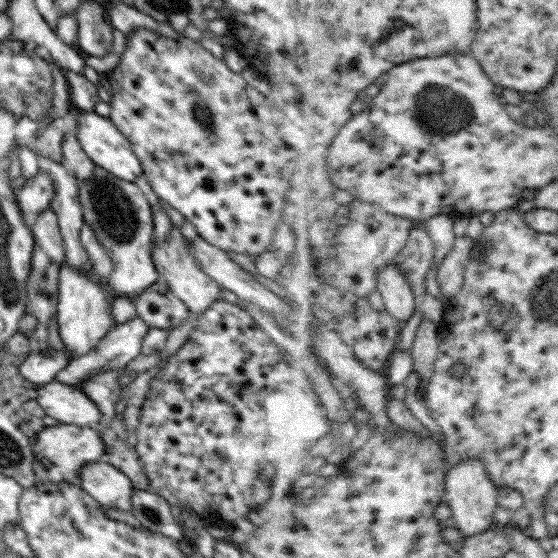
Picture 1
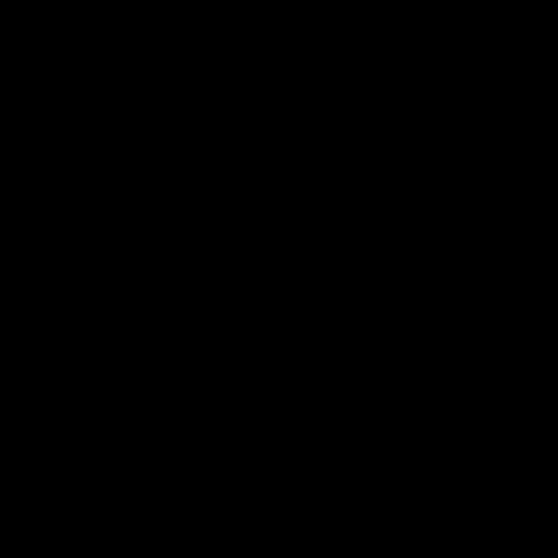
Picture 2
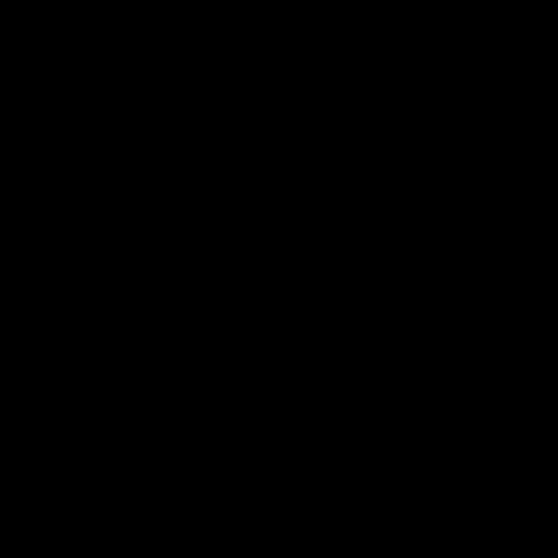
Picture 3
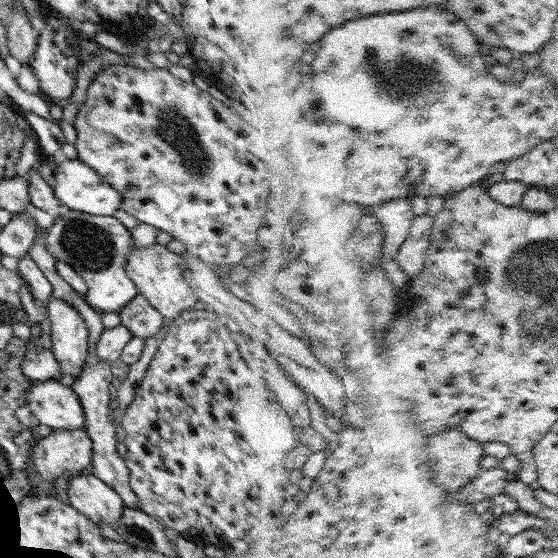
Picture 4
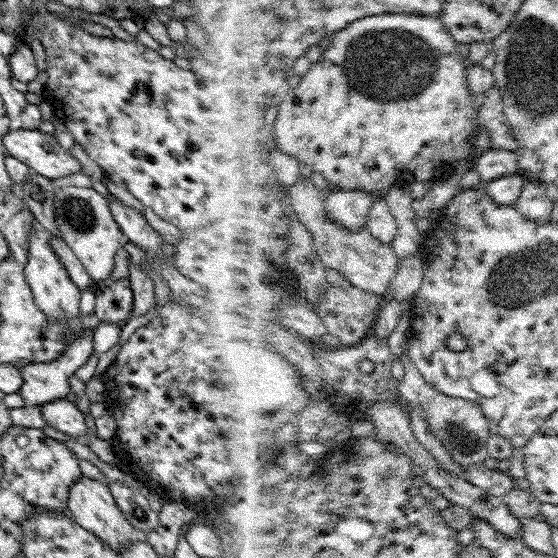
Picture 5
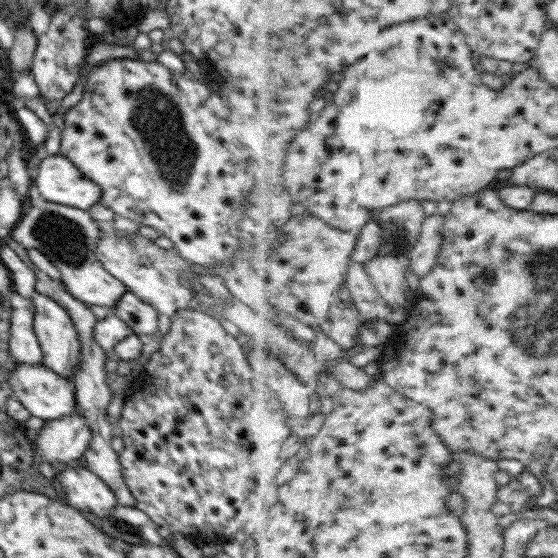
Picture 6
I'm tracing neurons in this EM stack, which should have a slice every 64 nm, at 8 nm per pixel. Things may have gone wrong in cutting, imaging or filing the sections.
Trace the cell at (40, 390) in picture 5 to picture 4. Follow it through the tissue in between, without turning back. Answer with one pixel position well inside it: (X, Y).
(112, 343)

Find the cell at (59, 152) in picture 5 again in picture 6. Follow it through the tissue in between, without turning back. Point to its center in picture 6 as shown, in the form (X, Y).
(58, 179)

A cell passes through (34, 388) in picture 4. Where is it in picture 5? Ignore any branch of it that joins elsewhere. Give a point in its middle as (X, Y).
(62, 414)

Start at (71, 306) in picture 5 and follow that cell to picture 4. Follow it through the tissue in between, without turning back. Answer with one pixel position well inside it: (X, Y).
(70, 340)

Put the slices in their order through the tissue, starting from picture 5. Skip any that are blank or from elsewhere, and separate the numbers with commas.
5, 1, 4, 6

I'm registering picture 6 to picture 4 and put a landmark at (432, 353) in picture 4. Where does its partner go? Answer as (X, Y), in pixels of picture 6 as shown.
(440, 358)

